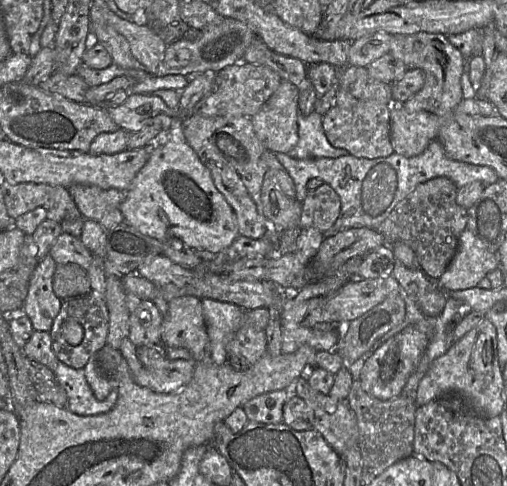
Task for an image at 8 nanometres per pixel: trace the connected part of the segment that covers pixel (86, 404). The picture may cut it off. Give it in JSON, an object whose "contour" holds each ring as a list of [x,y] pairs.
{"contour":[[[59,361],[54,374],[55,382],[66,391],[66,408],[75,414],[86,416],[105,413],[111,410],[117,401],[118,390],[113,385],[113,378],[110,378],[112,389],[107,397],[98,400],[85,379],[83,368],[74,369]]]}

